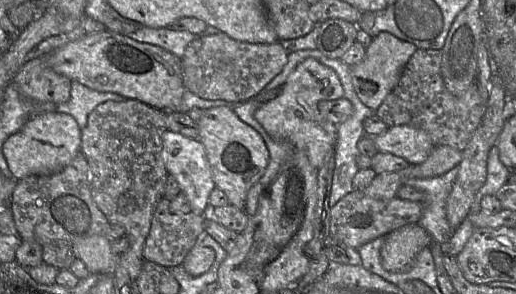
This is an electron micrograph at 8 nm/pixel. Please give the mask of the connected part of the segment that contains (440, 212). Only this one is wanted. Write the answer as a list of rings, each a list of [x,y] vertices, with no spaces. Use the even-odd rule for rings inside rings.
[[[456,166],[440,176],[406,182],[421,194],[422,215],[417,224],[431,235],[433,243],[441,245],[443,254],[445,252],[455,256],[463,249],[475,229],[467,217],[452,232],[446,219],[446,200],[458,170]]]

